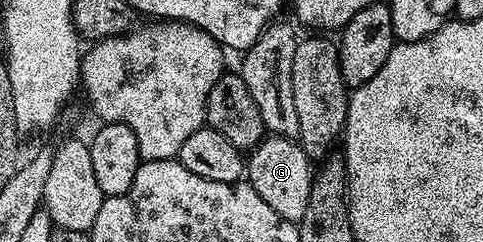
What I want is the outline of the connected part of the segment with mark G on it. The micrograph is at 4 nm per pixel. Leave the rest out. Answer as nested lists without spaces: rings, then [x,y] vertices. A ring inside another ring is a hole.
[[[264,135],[261,143],[250,149],[246,157],[245,180],[281,218],[296,225],[305,218],[305,206],[309,206],[309,190],[313,190],[315,172],[311,157],[305,154],[298,139]]]

